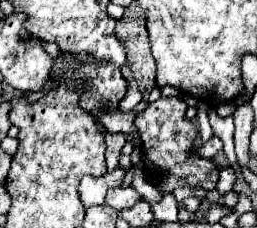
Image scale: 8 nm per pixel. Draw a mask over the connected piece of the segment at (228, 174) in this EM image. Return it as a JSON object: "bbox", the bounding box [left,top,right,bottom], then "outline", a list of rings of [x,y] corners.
{"bbox":[216,166,236,196],"outline":[[[230,166],[220,168],[220,180],[216,184],[216,190],[220,192],[220,196],[226,194],[226,192],[230,192],[234,188],[234,182],[236,182],[236,172]]]}

